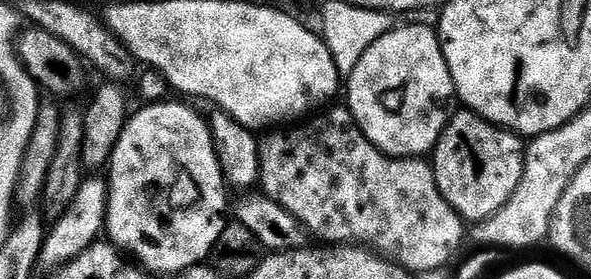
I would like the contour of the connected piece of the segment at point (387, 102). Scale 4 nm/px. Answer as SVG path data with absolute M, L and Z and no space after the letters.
M407 22L382 34L382 38L378 38L378 42L362 54L358 66L354 66L352 73L346 77L346 92L347 88L346 107L362 134L379 152L397 158L424 158L435 149L450 119L448 103L456 96L439 35L430 26L414 26Z

